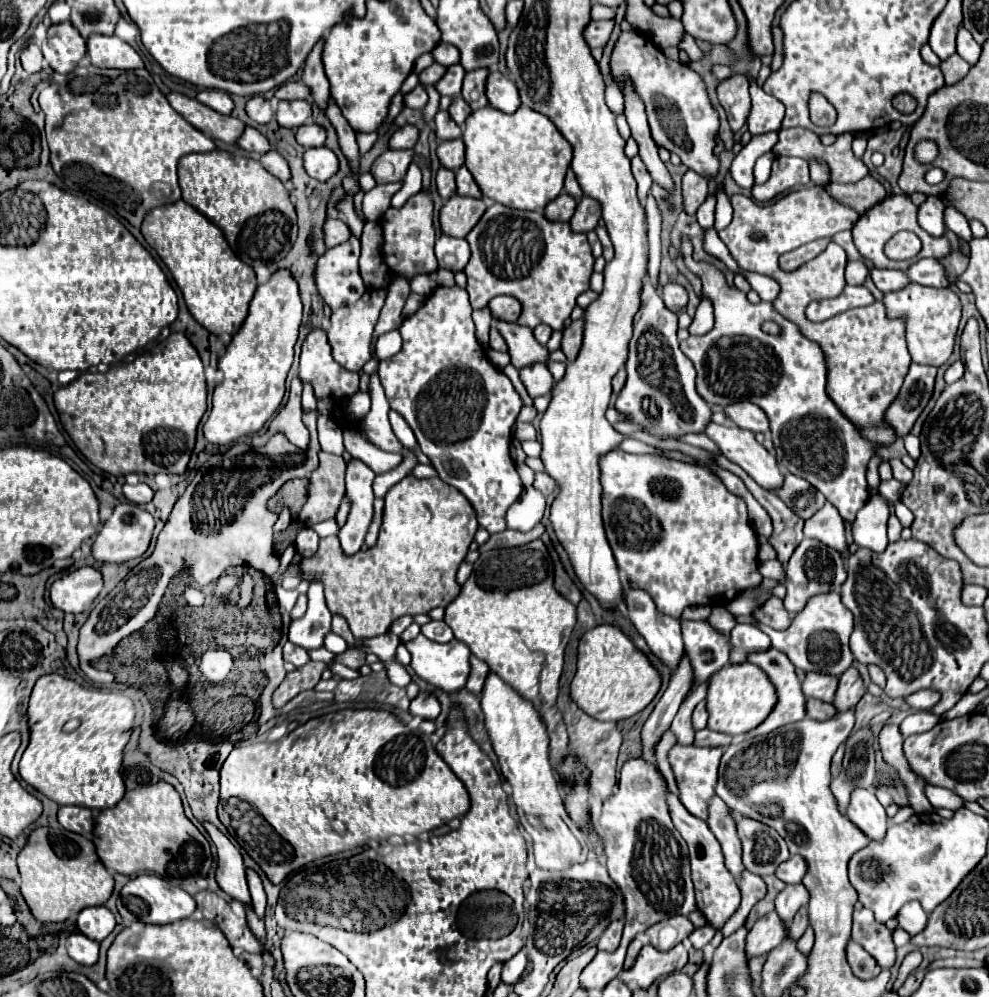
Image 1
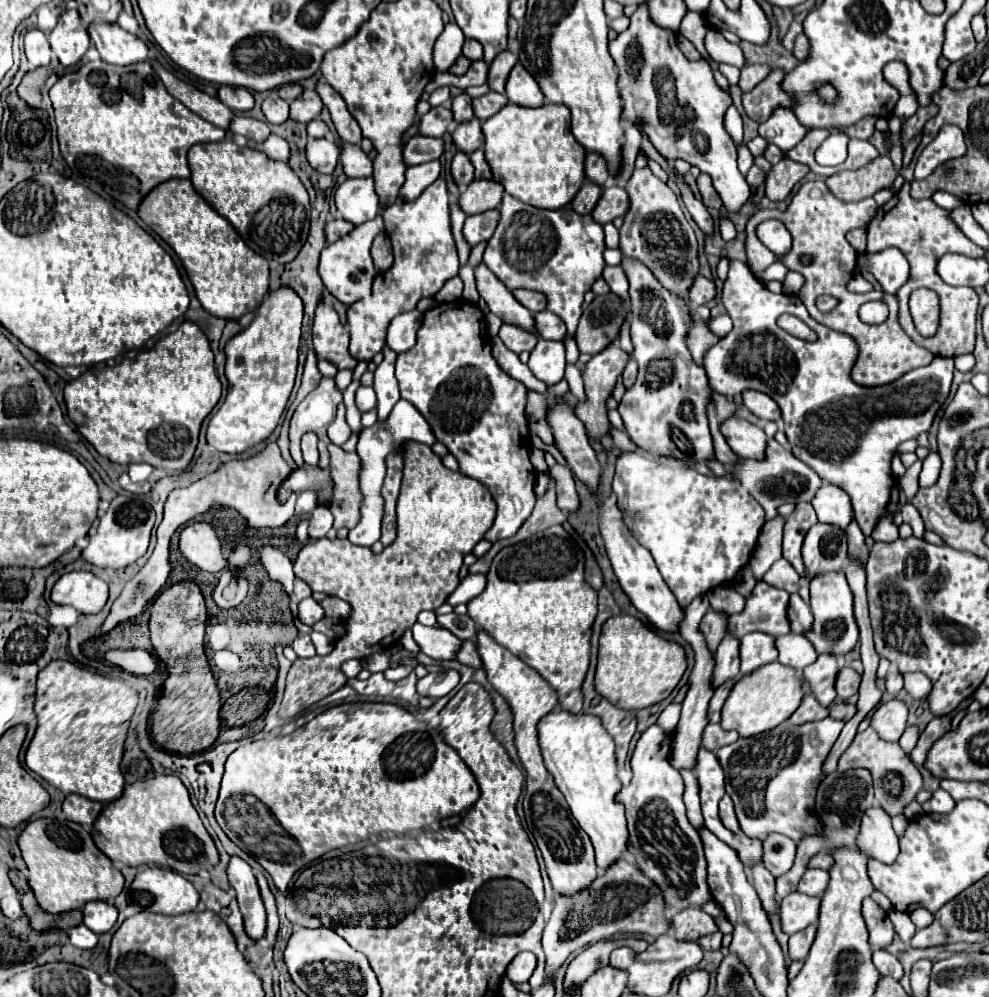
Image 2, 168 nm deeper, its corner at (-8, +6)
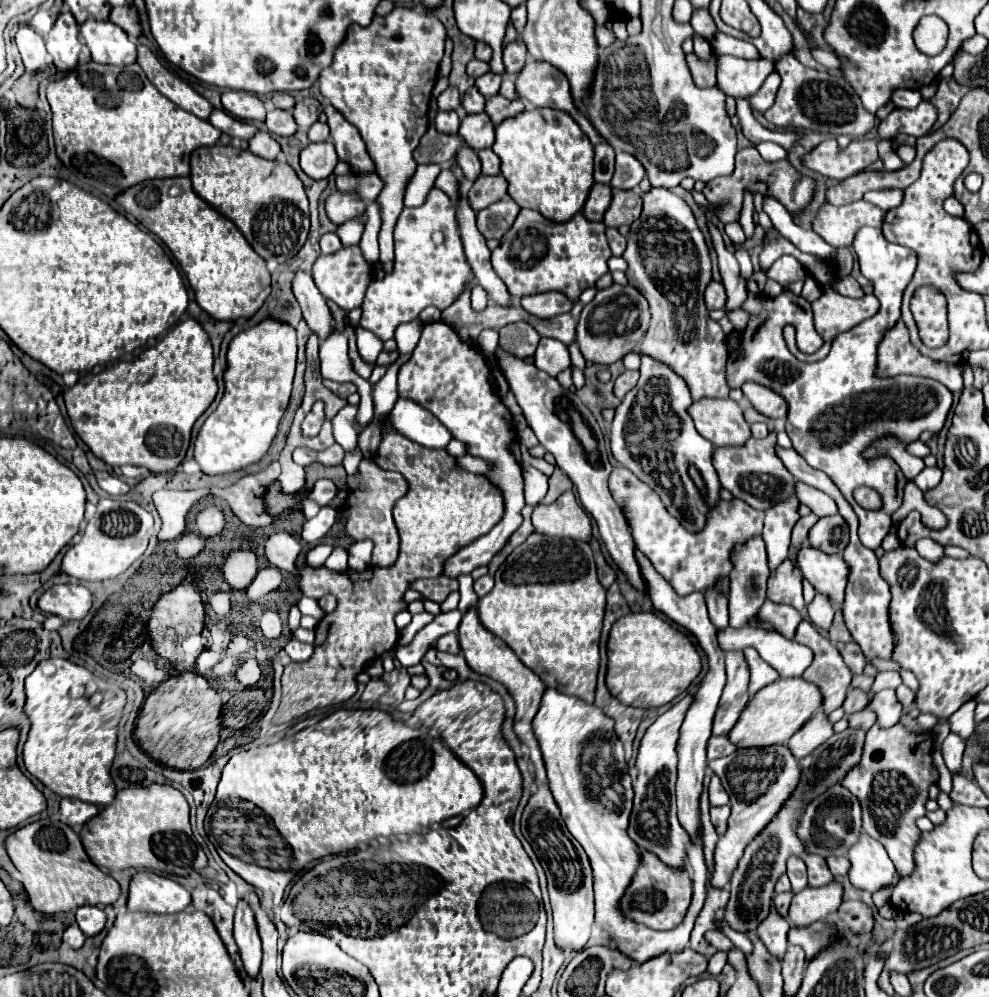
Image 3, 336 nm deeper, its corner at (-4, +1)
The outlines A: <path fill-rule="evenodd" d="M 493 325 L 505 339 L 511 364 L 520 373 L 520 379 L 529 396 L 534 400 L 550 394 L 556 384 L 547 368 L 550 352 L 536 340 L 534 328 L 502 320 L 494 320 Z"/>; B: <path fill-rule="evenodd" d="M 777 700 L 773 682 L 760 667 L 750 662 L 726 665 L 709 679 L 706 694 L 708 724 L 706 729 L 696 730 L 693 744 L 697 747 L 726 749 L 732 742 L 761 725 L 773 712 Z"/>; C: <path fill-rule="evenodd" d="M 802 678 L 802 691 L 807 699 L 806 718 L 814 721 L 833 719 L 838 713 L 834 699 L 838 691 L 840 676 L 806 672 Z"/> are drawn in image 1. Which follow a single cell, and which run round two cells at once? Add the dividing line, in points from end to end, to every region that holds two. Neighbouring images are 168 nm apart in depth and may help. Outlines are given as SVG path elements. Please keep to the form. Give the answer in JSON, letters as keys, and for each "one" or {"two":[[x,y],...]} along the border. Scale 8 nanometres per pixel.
{"A":{"two":[[546,362],[538,361],[527,364],[518,370]]},"B":{"two":[[707,728],[730,734],[735,739]]},"C":{"two":[[807,699],[813,697],[833,703]]}}

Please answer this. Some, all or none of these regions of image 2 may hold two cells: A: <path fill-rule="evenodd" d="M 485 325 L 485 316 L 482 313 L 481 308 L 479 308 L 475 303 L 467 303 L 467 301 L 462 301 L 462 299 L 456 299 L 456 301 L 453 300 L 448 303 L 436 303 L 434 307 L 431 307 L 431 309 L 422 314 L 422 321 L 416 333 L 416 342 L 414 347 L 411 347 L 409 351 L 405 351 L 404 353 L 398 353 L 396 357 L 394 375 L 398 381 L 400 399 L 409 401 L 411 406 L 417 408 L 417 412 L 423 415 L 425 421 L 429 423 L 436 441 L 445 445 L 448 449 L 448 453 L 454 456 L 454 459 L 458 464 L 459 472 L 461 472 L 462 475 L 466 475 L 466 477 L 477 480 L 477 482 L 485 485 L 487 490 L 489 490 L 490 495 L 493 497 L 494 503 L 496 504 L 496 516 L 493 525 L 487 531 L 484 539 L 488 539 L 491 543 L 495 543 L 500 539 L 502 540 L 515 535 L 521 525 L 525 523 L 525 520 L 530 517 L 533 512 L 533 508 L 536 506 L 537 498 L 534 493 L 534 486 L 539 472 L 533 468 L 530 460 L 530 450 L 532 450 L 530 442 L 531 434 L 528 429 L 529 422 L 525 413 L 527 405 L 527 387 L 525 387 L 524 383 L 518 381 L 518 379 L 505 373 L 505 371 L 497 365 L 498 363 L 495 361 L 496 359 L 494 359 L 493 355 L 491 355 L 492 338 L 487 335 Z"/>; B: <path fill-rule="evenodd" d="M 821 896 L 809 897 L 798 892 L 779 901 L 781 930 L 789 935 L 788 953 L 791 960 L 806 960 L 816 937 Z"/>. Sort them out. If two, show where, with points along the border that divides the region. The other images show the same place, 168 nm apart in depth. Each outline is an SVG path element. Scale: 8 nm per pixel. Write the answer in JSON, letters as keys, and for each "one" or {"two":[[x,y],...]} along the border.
{"A":"one","B":{"two":[[816,924],[810,923],[805,928],[789,936]]}}

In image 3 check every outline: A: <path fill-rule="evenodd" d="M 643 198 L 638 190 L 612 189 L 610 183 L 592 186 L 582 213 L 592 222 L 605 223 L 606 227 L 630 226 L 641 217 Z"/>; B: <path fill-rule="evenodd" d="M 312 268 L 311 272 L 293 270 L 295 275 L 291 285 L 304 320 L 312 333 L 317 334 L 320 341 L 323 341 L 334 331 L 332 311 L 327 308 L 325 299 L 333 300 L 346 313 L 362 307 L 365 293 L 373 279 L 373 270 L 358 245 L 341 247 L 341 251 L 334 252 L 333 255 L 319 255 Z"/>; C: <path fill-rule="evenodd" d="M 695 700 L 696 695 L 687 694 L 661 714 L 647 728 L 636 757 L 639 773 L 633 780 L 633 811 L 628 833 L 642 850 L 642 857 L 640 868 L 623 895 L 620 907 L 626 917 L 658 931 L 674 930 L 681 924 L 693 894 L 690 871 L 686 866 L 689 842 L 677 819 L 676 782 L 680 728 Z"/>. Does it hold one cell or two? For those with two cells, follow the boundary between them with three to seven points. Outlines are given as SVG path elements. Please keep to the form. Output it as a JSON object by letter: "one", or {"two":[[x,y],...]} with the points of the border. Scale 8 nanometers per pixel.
{"A":{"two":[[612,189],[612,197],[604,211],[602,220]]},"B":{"two":[[311,272],[312,280],[318,291],[326,298]]},"C":{"two":[[642,851],[649,849],[663,862],[674,867],[682,864],[685,865]]}}

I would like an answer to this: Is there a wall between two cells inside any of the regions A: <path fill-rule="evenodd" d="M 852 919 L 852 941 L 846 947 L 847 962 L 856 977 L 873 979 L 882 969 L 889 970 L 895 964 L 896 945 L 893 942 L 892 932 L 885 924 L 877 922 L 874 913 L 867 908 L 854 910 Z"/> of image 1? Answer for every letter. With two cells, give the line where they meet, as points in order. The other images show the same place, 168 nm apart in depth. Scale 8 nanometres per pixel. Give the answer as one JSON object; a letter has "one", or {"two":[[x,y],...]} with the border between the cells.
{"A":{"two":[[852,940],[859,944],[882,968]]}}

